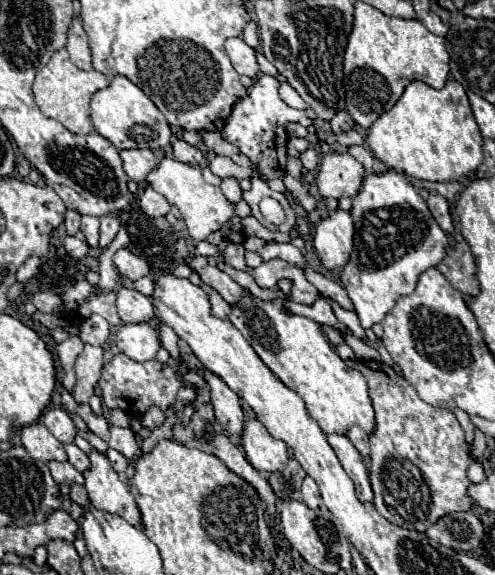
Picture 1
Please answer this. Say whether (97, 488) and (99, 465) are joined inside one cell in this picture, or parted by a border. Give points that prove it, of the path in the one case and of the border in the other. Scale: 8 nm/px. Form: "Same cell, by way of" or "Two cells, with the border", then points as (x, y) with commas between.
Same cell, by way of (94, 485)

